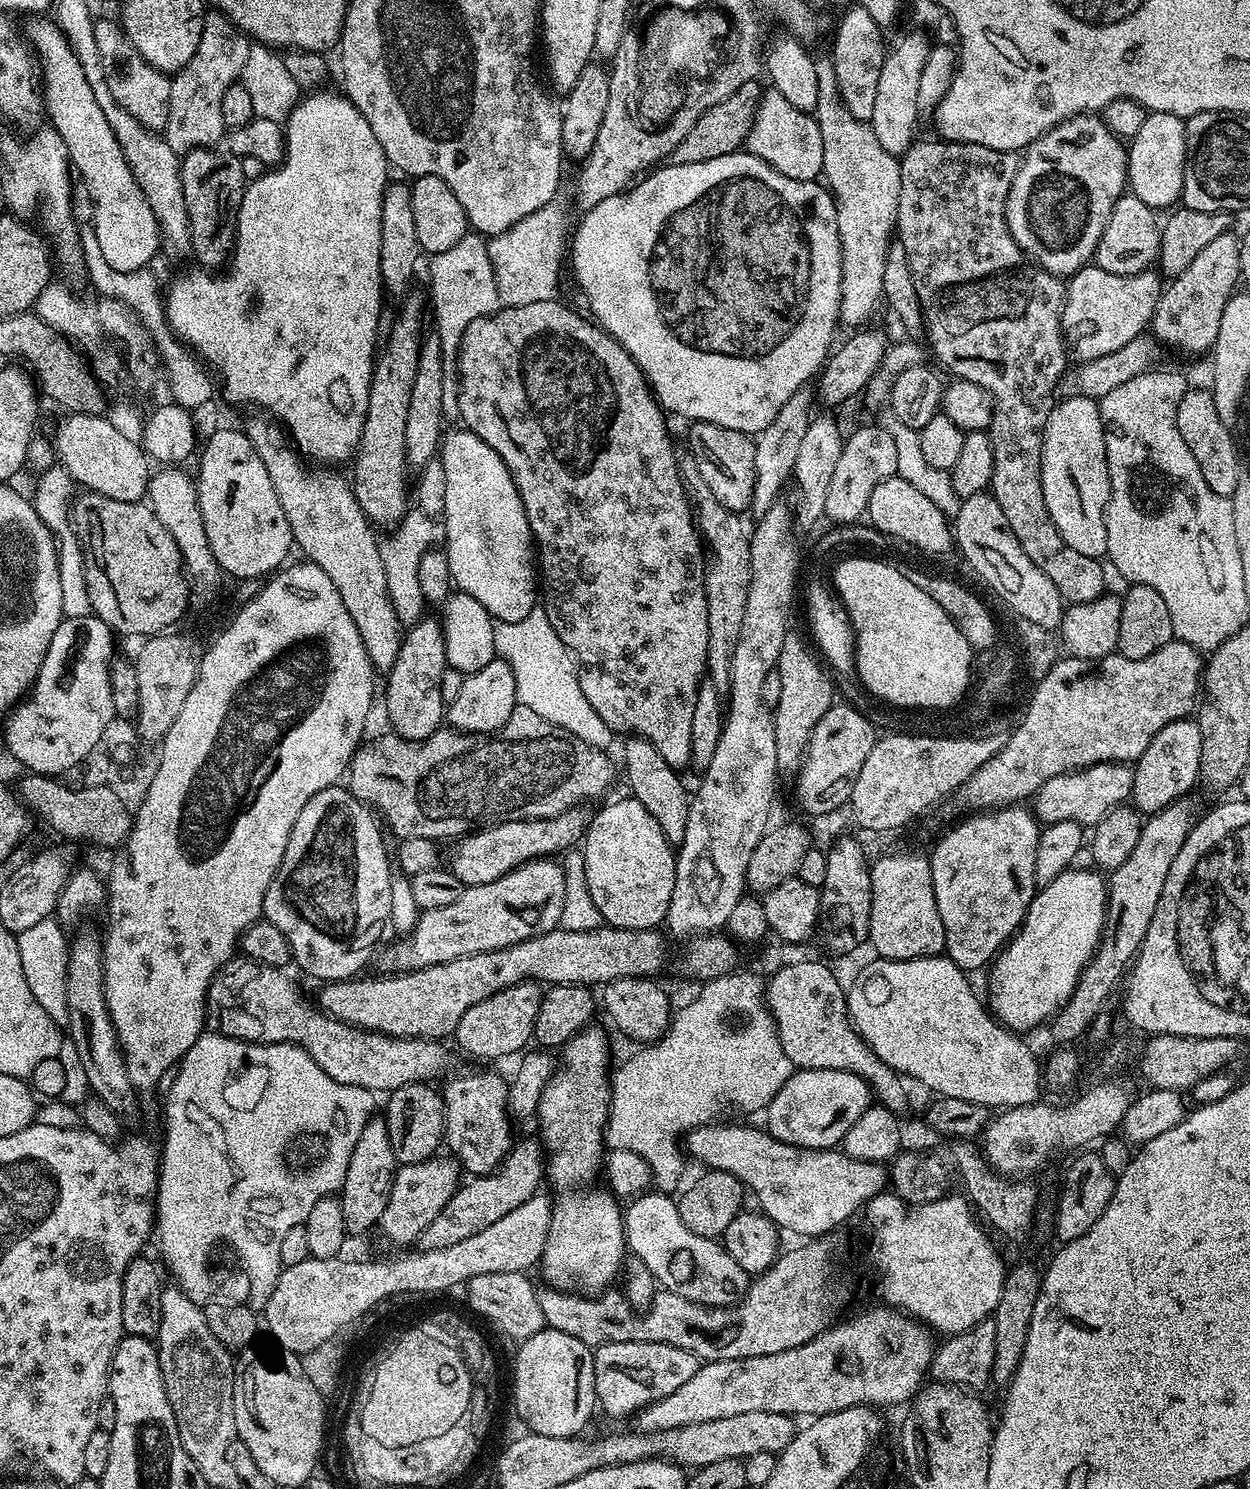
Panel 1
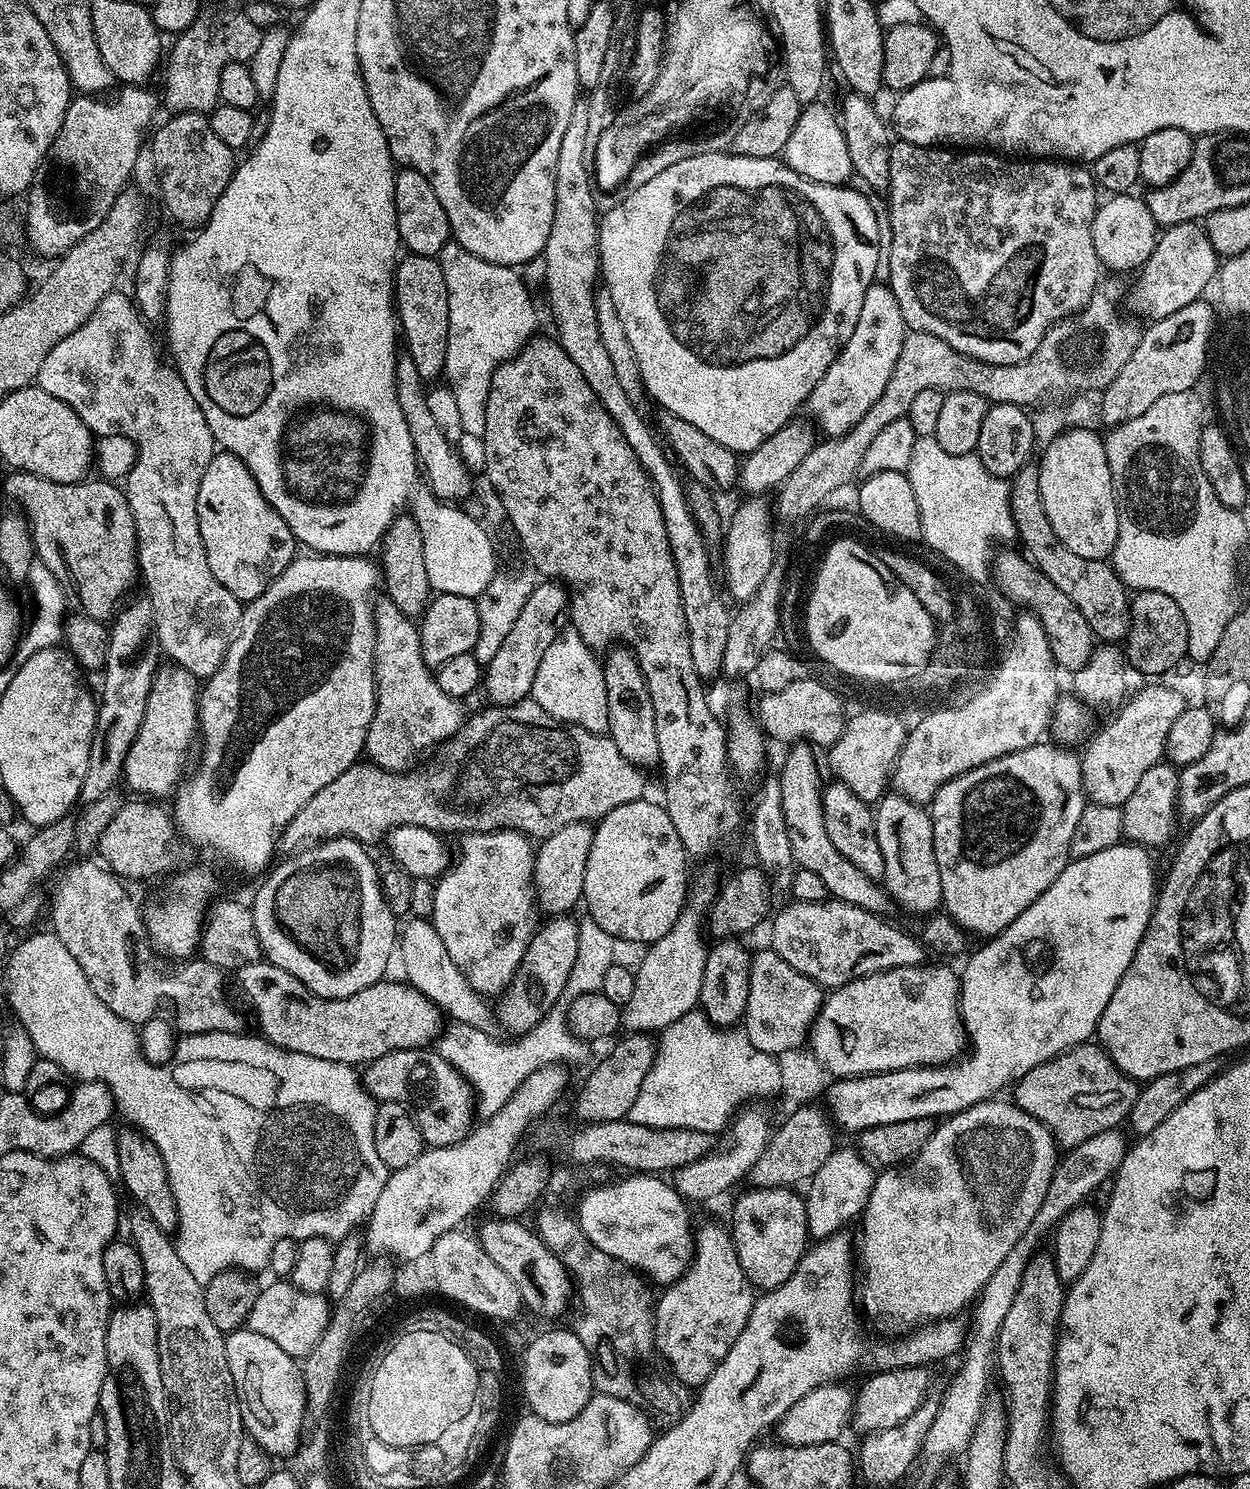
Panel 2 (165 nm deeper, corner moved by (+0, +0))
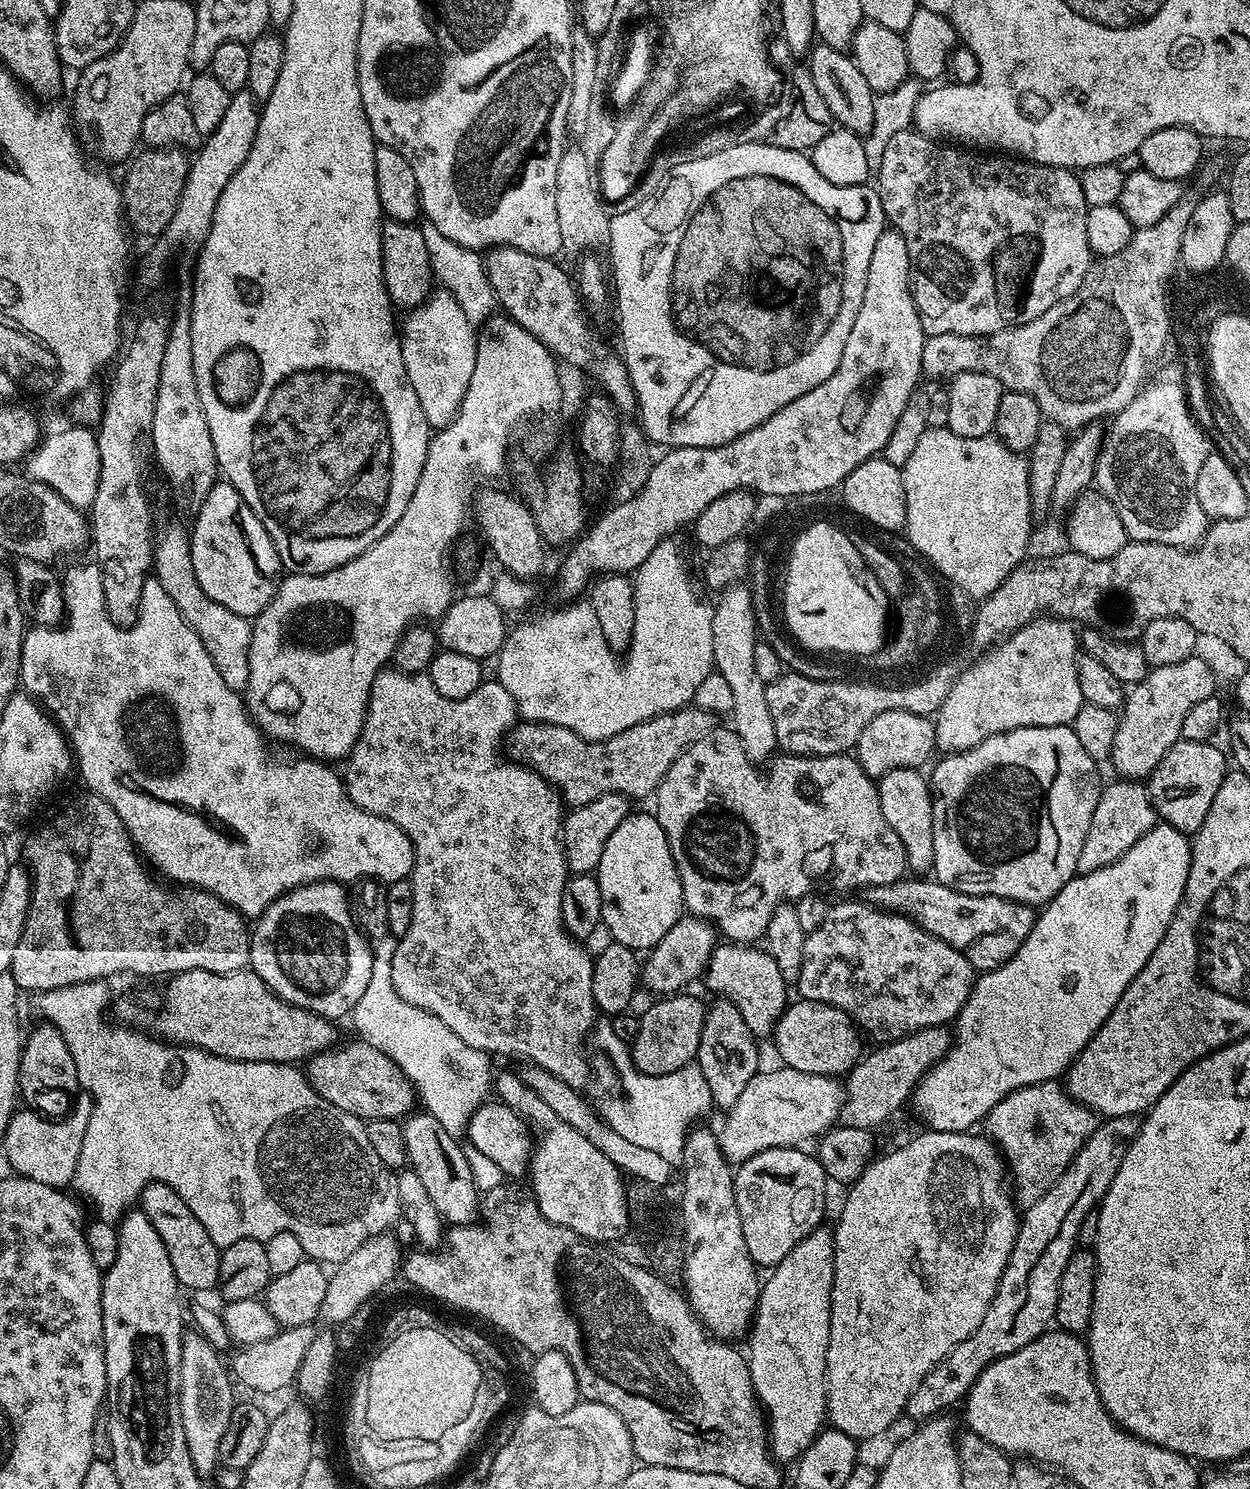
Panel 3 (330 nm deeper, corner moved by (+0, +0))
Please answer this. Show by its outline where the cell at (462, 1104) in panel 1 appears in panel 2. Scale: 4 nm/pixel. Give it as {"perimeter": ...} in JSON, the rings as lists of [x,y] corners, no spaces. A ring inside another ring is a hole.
{"perimeter":[[[428,1046],[394,1050],[373,1060],[363,1069],[362,1081],[373,1100],[389,1100],[411,1108],[425,1145],[430,1148],[450,1146],[464,1140],[477,1119],[476,1093],[472,1091],[472,1084],[446,1058]]]}

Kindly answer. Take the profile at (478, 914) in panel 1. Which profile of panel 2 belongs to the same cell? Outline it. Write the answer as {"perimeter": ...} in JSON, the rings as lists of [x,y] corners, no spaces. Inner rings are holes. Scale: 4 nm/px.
{"perimeter":[[[591,823],[562,826],[554,834],[543,837],[535,849],[536,861],[532,867],[532,882],[536,886],[536,903],[544,914],[564,914],[581,903],[586,878],[586,858],[590,858],[590,846],[594,828]]]}

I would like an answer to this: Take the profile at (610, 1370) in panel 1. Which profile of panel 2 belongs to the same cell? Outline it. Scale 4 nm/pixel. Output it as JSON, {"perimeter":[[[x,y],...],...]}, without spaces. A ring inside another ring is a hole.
{"perimeter":[[[704,1224],[695,1229],[694,1251],[692,1263],[680,1275],[680,1279],[667,1285],[664,1292],[654,1304],[656,1313],[656,1346],[660,1355],[668,1361],[678,1379],[689,1386],[706,1383],[712,1371],[726,1358],[730,1346],[742,1334],[742,1328],[750,1318],[750,1310],[754,1299],[754,1289],[746,1278],[742,1266],[738,1262],[736,1247],[732,1241],[732,1233],[727,1227],[719,1228],[716,1224]]]}

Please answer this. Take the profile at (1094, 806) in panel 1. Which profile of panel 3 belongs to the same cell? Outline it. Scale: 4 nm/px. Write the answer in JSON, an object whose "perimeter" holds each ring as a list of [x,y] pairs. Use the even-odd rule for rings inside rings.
{"perimeter":[[[1197,654],[1182,662],[1174,662],[1174,666],[1152,668],[1142,682],[1127,689],[1110,757],[1110,764],[1120,771],[1117,773],[1121,777],[1139,781],[1151,776],[1158,762],[1162,762],[1166,750],[1181,739],[1180,731],[1186,713],[1197,702],[1202,702],[1202,698],[1210,698],[1217,691],[1216,676],[1204,660],[1207,659]]]}

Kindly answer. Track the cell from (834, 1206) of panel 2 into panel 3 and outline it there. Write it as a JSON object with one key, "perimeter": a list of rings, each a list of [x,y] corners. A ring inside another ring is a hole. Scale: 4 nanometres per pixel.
{"perimeter":[[[821,1226],[782,1262],[767,1273],[760,1290],[760,1301],[756,1304],[756,1314],[750,1331],[747,1333],[748,1348],[746,1359],[752,1385],[756,1391],[756,1399],[766,1413],[766,1427],[768,1429],[768,1443],[773,1460],[777,1462],[795,1462],[801,1454],[812,1445],[812,1439],[819,1436],[828,1411],[828,1367],[826,1354],[830,1342],[830,1314],[832,1313],[832,1283],[834,1282],[834,1246],[835,1235]]]}

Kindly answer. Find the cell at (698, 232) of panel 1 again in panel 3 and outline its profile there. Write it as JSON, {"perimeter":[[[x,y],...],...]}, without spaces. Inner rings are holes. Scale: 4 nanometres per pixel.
{"perimeter":[[[771,142],[735,144],[730,150],[711,154],[710,158],[694,158],[674,166],[668,179],[646,202],[638,202],[634,210],[617,212],[610,222],[610,242],[606,255],[612,259],[610,280],[614,285],[614,308],[620,315],[619,351],[624,358],[630,382],[636,391],[638,420],[653,445],[677,448],[713,448],[734,442],[742,434],[769,420],[782,406],[790,406],[794,398],[802,398],[814,386],[822,386],[846,350],[846,338],[858,318],[862,294],[866,290],[866,274],[878,238],[886,230],[880,193],[871,183],[858,186],[834,186],[826,182],[814,166],[811,155],[782,150]]]}

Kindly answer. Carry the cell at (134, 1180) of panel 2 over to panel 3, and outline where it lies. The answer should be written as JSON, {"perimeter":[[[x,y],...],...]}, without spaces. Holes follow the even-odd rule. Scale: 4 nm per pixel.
{"perimeter":[[[152,1180],[141,1190],[138,1208],[146,1214],[146,1218],[150,1218],[154,1230],[158,1230],[158,1238],[162,1238],[166,1254],[170,1254],[170,1266],[174,1266],[174,1274],[181,1289],[208,1292],[212,1288],[213,1291],[220,1282],[221,1249],[217,1248],[210,1234],[206,1234],[206,1226],[194,1218],[190,1206],[186,1206],[186,1202],[182,1202],[182,1198],[178,1198],[170,1186]]]}

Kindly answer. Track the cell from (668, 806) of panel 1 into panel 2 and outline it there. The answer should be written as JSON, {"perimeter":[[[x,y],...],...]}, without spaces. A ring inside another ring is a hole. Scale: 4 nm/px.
{"perimeter":[[[613,646],[603,657],[604,685],[606,686],[606,735],[618,746],[618,754],[641,770],[655,769],[660,762],[658,754],[658,726],[654,718],[654,702],[650,702],[650,690],[636,656],[628,646]]]}

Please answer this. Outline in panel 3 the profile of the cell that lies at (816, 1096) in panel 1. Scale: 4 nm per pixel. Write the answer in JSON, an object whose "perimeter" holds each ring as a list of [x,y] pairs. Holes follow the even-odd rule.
{"perimeter":[[[1157,822],[1149,832],[1142,834],[1142,838],[1138,838],[1138,842],[1134,842],[1134,846],[1130,846],[1130,850],[1126,850],[1126,854],[1122,854],[1122,858],[1110,862],[1110,866],[1106,866],[1102,870],[1073,876],[1070,882],[1066,882],[1066,886],[1062,886],[1062,890],[1058,890],[1058,894],[1054,894],[1052,900],[1039,909],[1030,934],[1026,934],[1026,942],[1022,942],[1022,946],[1018,946],[1014,955],[1002,966],[989,972],[981,972],[975,977],[970,994],[954,1021],[952,1047],[949,1048],[943,1060],[933,1064],[931,1070],[916,1083],[916,1088],[910,1097],[910,1108],[916,1111],[917,1118],[924,1123],[924,1126],[933,1132],[967,1132],[975,1129],[975,1124],[977,1127],[984,1117],[990,1114],[990,1110],[994,1110],[994,1106],[998,1106],[998,1102],[1002,1102],[1002,1098],[1006,1098],[1014,1090],[1037,1084],[1043,1080],[1056,1080],[1067,1073],[1068,1067],[1076,1061],[1076,1055],[1087,1046],[1090,1038],[1094,1038],[1094,1034],[1106,1022],[1106,1018],[1110,1018],[1110,1014],[1114,1010],[1114,1006],[1118,1006],[1118,998],[1122,998],[1126,986],[1130,986],[1130,982],[1134,982],[1138,970],[1142,970],[1142,966],[1146,966],[1150,954],[1154,954],[1154,950],[1158,950],[1158,942],[1162,942],[1162,934],[1166,934],[1176,913],[1176,908],[1179,904],[1184,903],[1184,891],[1186,890],[1186,878],[1190,874],[1191,857],[1192,842],[1189,833],[1169,824]]]}

